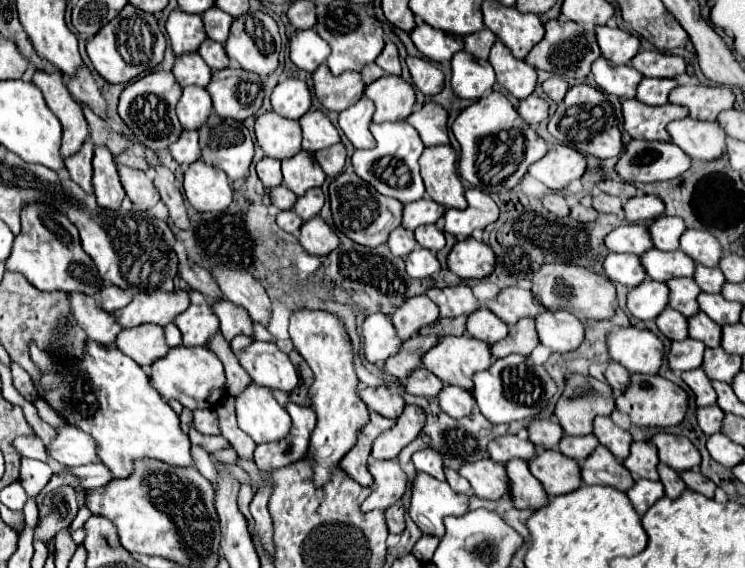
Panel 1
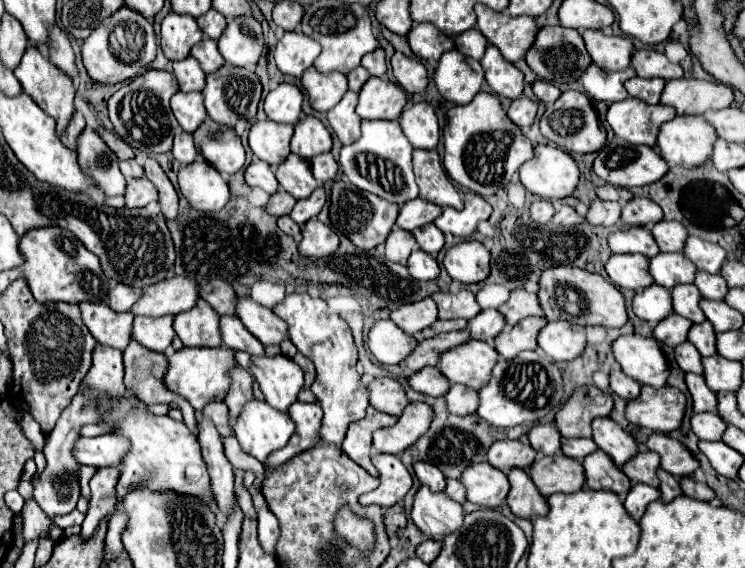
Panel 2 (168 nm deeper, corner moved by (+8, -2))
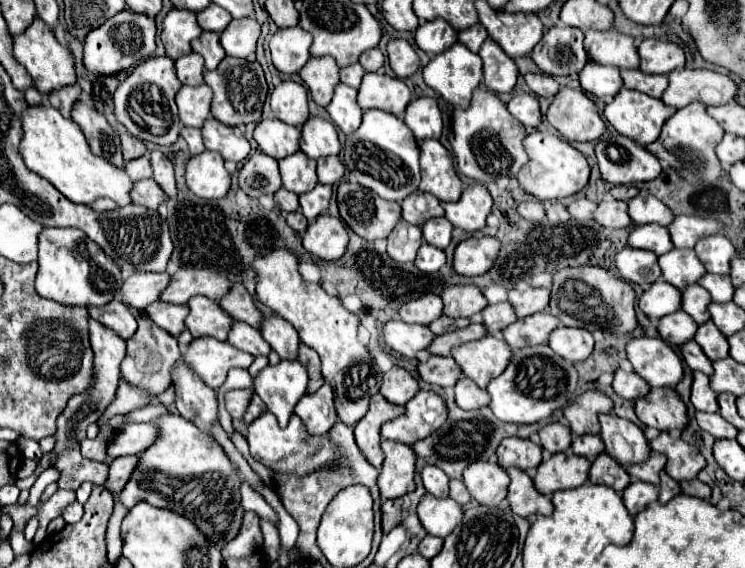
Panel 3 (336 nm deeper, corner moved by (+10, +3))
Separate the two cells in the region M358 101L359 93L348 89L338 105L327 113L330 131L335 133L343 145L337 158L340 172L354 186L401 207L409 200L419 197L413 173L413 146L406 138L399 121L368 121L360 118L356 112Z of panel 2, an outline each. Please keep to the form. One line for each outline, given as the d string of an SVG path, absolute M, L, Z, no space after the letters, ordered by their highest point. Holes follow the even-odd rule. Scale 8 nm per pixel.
M348 89L338 105L328 110L330 131L335 133L342 145L350 145L359 140L361 136L363 119L356 112L358 101L359 93Z
M363 120L359 140L343 145L337 158L340 172L354 186L401 207L419 197L419 189L413 173L413 146L406 138L399 121Z

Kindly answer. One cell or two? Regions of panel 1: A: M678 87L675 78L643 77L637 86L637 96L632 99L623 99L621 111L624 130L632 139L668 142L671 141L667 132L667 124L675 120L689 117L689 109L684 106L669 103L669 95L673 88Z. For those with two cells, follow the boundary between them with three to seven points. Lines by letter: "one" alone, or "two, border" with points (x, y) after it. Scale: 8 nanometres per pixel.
A: two, border (635, 98), (650, 105), (668, 103)

